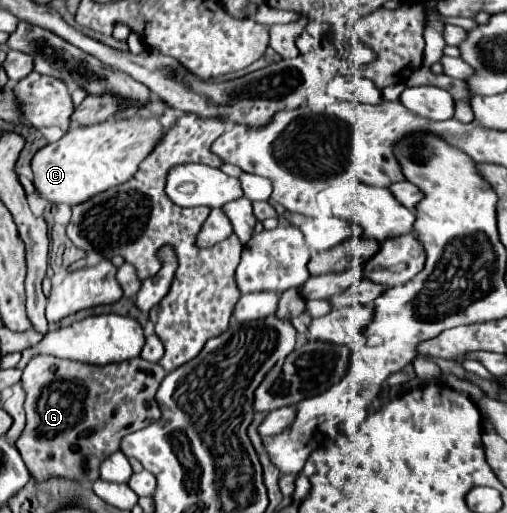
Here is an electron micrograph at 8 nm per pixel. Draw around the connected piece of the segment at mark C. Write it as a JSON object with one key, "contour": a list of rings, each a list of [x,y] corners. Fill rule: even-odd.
{"contour":[[[136,114],[136,118],[106,120],[92,126],[72,126],[58,142],[36,152],[32,160],[34,186],[42,198],[50,200],[52,204],[66,202],[68,206],[76,206],[98,192],[130,180],[140,162],[154,150],[162,136],[164,128],[158,118],[140,114]]]}

